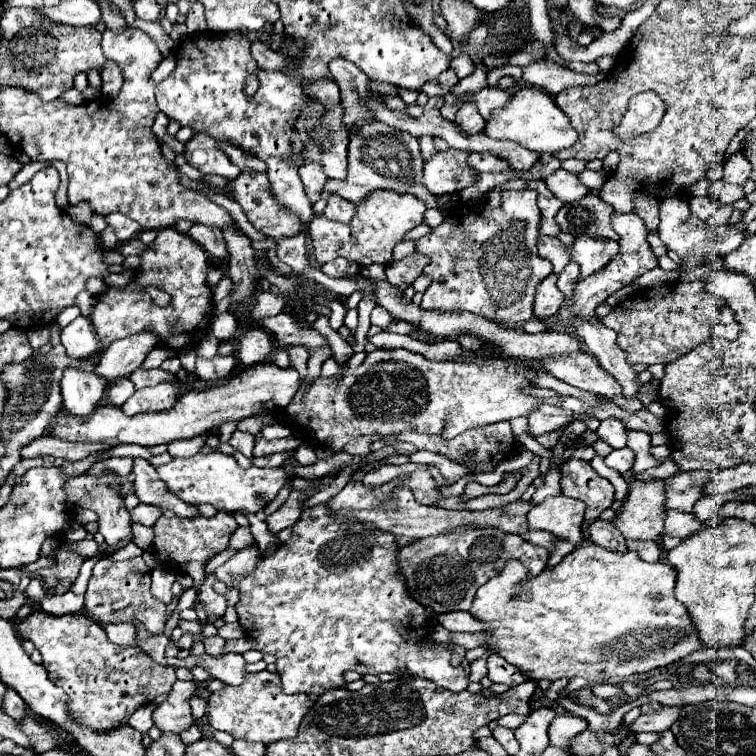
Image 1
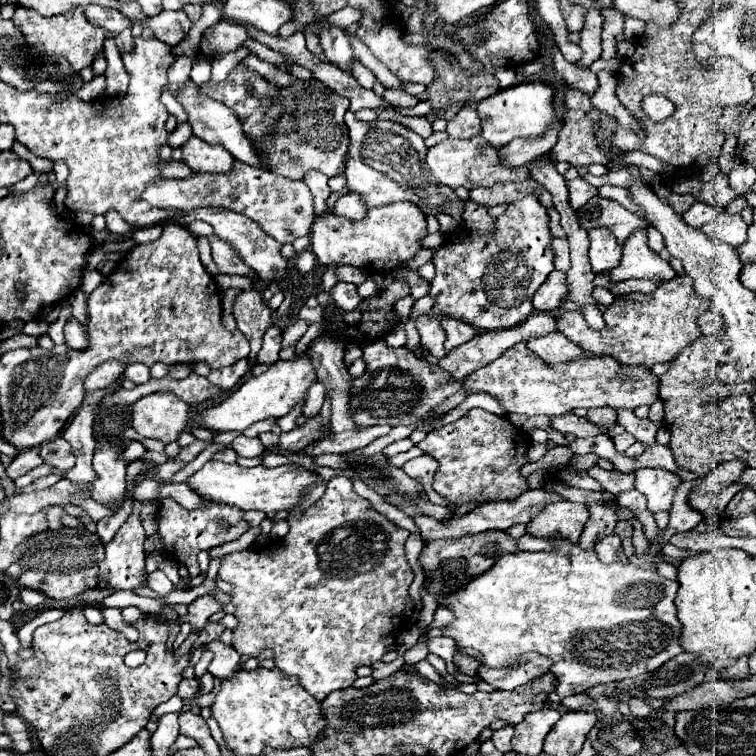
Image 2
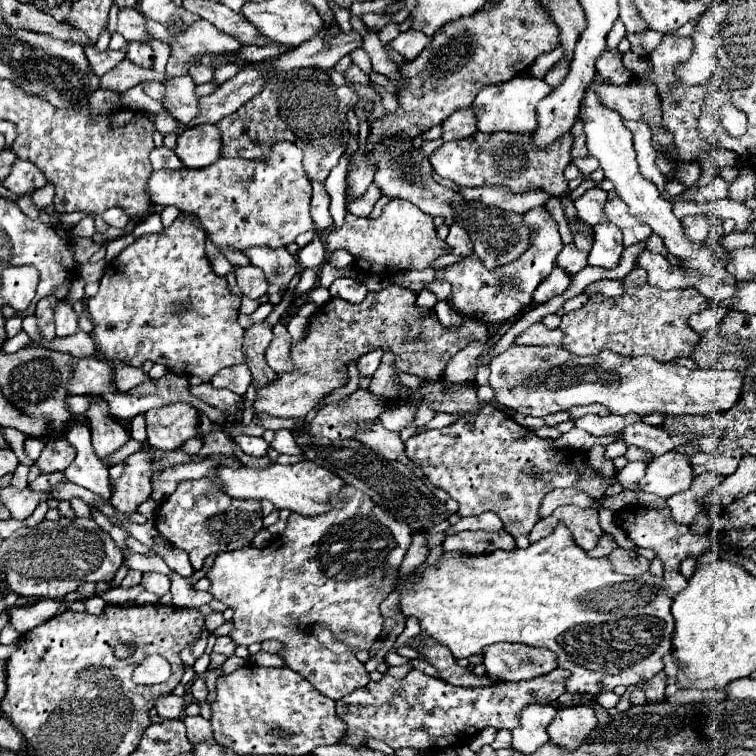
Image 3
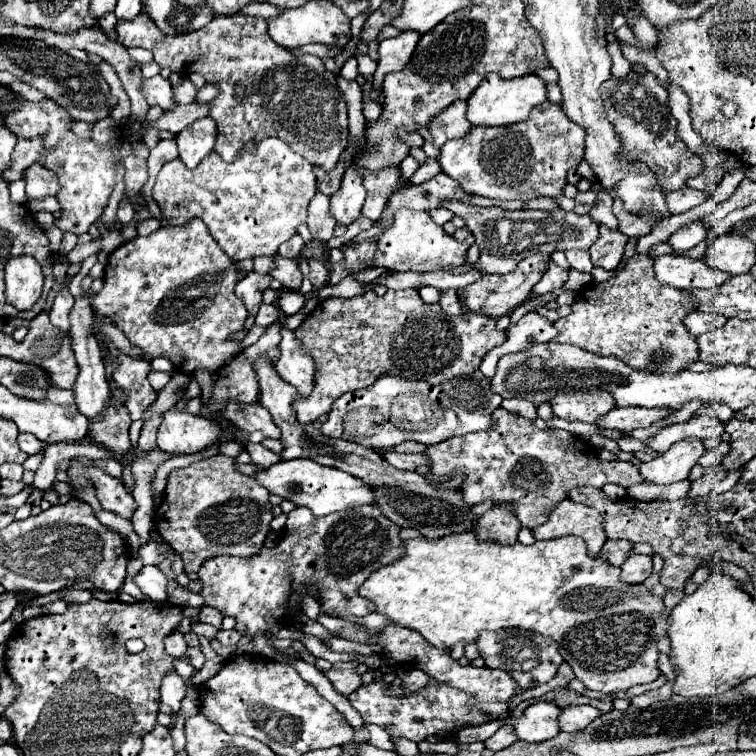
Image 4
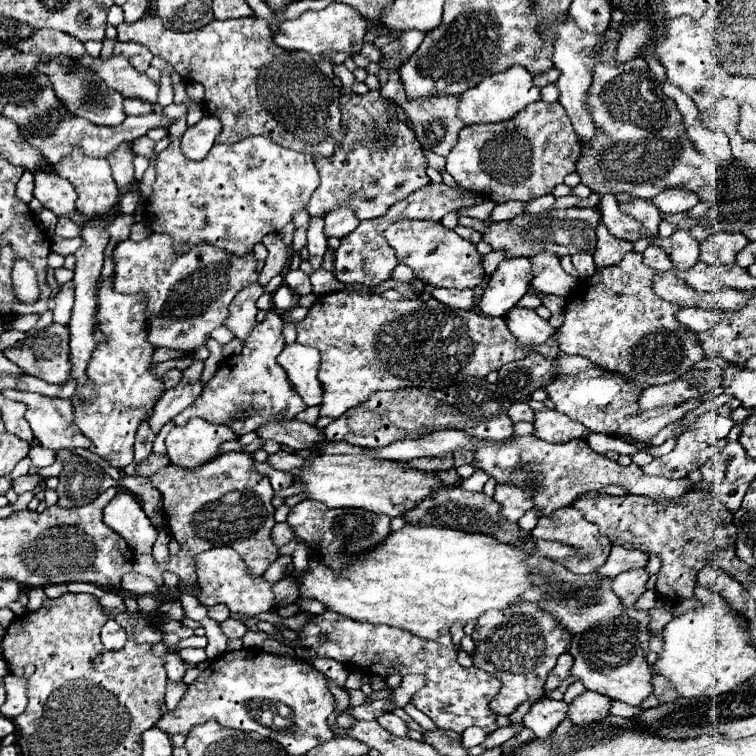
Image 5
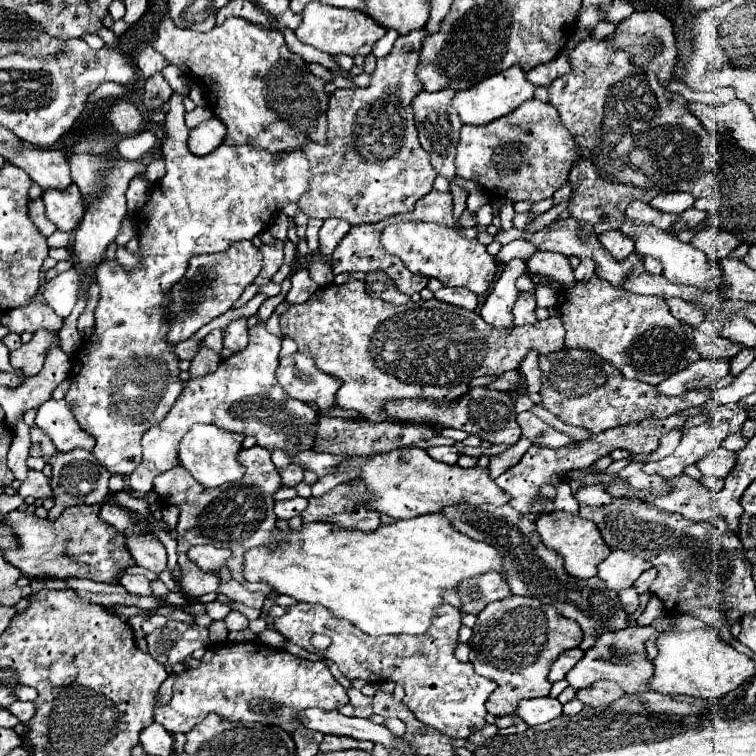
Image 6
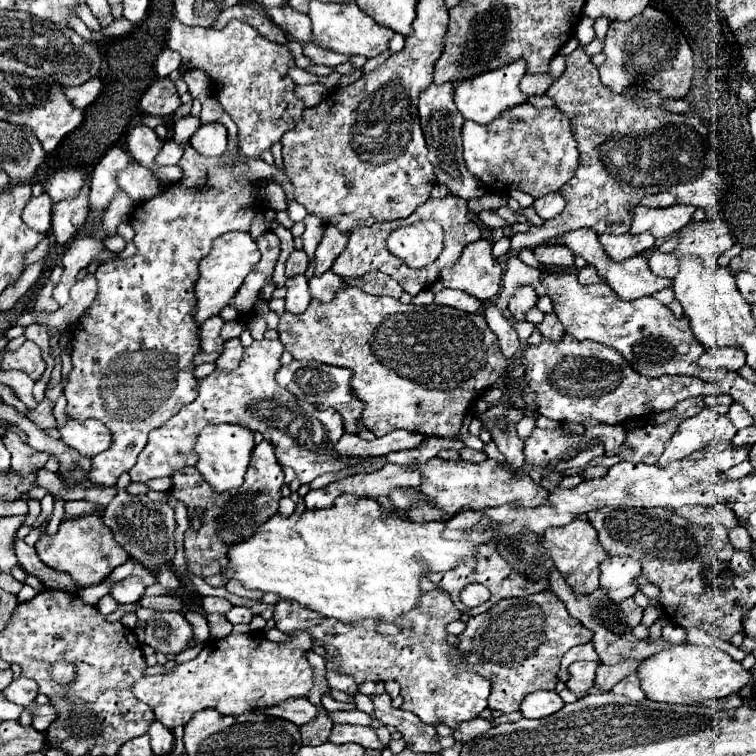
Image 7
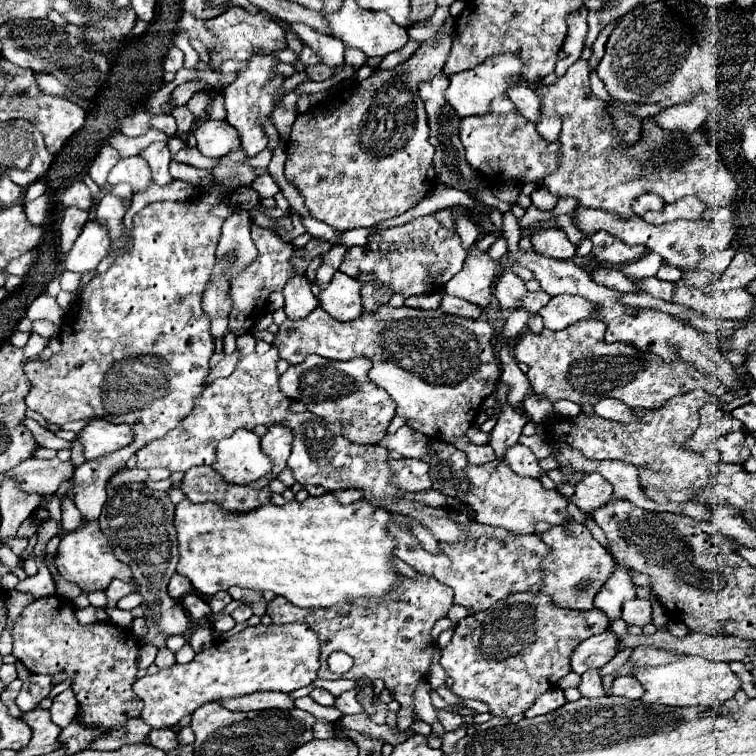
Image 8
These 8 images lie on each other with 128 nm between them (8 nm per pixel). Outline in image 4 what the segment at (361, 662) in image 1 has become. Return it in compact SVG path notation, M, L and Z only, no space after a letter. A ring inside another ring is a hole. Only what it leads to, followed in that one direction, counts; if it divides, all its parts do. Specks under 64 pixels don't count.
M364 504L350 508L346 512L330 514L324 518L314 518L308 508L294 508L288 514L288 522L284 528L284 538L274 546L274 548L262 548L256 556L240 558L240 556L214 556L208 558L200 570L198 576L204 582L202 586L202 596L208 606L218 608L224 616L234 616L238 630L244 636L254 638L258 632L270 632L274 624L282 624L290 616L290 620L296 620L302 616L302 598L310 596L308 588L318 590L318 602L320 610L326 616L336 616L336 618L346 618L346 616L368 616L376 610L376 606L370 600L364 600L358 594L358 586L370 576L370 572L398 560L404 554L404 542L400 538L400 526L392 524L376 504ZM348 660L348 662L336 662L334 668L330 668L328 672L324 672L324 676L332 682L334 690L342 696L350 696L356 688L360 688L362 678L356 672L356 668L360 666L358 660Z

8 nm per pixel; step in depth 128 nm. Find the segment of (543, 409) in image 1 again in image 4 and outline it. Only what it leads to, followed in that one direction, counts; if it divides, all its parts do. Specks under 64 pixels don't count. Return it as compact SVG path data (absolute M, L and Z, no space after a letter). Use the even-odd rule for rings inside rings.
M614 408L608 414L600 416L596 420L596 426L600 430L620 430L620 432L632 432L636 428L648 428L650 424L662 420L672 410L666 408Z

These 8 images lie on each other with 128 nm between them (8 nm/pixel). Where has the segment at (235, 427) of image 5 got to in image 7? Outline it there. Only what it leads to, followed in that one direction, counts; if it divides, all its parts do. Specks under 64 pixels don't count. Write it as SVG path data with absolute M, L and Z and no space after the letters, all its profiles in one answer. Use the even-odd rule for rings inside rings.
M254 340L246 350L244 350L244 358L240 362L238 368L224 372L220 368L216 368L210 376L204 376L198 380L198 398L192 404L186 404L176 416L172 416L172 420L168 420L164 426L152 430L148 434L148 444L144 446L144 450L138 456L136 466L128 472L132 482L140 482L146 484L154 478L166 478L172 476L176 470L184 468L184 466L194 466L196 464L196 456L192 454L192 446L196 442L196 434L208 426L208 424L238 424L244 426L252 432L260 432L272 446L276 452L276 458L280 464L294 468L294 472L298 474L302 484L310 484L316 476L326 474L326 472L340 472L346 468L346 464L342 464L338 460L338 456L334 454L334 444L338 442L338 438L344 434L344 426L342 426L342 418L338 412L334 410L314 410L314 412L306 412L296 404L296 398L280 388L274 380L274 372L278 372L280 368L280 354L284 352L284 346L280 344L280 340Z

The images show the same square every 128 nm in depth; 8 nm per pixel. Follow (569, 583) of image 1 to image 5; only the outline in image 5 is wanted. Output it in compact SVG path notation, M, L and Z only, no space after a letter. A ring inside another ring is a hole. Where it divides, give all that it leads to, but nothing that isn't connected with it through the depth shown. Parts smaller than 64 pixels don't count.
M406 524L402 530L392 532L392 536L388 536L388 540L384 540L380 546L370 550L366 560L352 560L350 568L344 570L344 574L340 576L334 576L330 568L310 556L308 572L300 580L300 596L320 600L338 614L358 622L388 624L418 634L424 640L436 640L442 628L452 628L458 622L466 626L468 622L476 622L488 610L504 610L516 604L524 604L526 600L522 598L522 594L530 588L536 588L530 578L542 576L536 568L528 566L528 558L532 556L542 556L550 560L562 560L570 556L584 558L578 548L550 540L534 540L534 548L524 550L520 546L498 542L494 536L488 534L470 534L450 528ZM598 574L598 586L592 588L594 596L590 602L576 598L550 600L544 596L536 604L542 612L548 612L562 628L572 634L568 654L574 658L574 666L570 674L592 692L610 696L610 700L622 700L630 706L638 706L654 690L652 672L646 662L650 632L646 640L640 636L644 630L648 630L650 614L646 610L638 610L634 604L624 608L610 586L612 578L602 578Z

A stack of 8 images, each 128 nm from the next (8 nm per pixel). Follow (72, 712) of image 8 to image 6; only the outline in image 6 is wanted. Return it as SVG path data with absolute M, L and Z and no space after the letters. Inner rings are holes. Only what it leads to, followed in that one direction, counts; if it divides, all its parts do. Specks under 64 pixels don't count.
M16 700L16 702L12 702L12 704L8 706L8 710L10 710L12 714L16 714L22 724L26 724L26 722L32 718L32 714L34 714L34 704L32 704L32 702L20 702L20 700Z

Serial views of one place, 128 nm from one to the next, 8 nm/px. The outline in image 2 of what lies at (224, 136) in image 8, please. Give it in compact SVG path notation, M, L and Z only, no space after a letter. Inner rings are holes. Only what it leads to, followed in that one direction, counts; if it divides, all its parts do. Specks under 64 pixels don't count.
M196 136L182 146L182 158L192 172L228 172L228 168L234 164L230 152L224 152L220 146L210 146Z

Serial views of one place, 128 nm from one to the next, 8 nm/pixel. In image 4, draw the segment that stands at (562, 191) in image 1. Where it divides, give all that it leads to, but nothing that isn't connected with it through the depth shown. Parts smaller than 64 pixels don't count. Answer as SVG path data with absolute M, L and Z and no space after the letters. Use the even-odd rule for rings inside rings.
M600 192L592 210L588 212L592 216L592 220L596 220L598 224L606 224L610 228L618 228L618 220L612 214L612 198L608 192Z

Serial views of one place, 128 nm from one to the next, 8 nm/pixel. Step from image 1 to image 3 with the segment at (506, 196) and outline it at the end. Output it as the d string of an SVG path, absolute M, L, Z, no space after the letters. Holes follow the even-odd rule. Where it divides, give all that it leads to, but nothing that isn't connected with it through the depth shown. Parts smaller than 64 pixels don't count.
M544 206L530 208L528 212L520 214L522 224L530 230L532 240L528 252L524 252L520 258L508 262L506 266L496 266L492 270L484 268L484 264L478 260L478 256L468 256L462 262L450 264L436 272L436 280L450 282L452 294L450 294L450 306L460 312L466 318L474 318L480 322L486 322L488 326L504 324L510 318L522 316L526 310L532 308L532 294L538 288L538 284L552 272L554 260L562 250L558 226L552 220L552 216L544 210Z

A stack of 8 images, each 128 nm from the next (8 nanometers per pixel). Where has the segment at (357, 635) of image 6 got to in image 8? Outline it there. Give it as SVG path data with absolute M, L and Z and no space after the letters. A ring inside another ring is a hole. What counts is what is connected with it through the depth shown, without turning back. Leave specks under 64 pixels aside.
M418 576L416 580L404 578L402 592L398 598L390 602L370 602L358 600L354 604L340 604L334 608L296 608L286 602L282 596L276 596L268 602L266 614L272 618L274 624L290 624L290 622L306 622L320 640L322 654L320 654L320 670L318 678L336 680L344 678L344 674L332 674L328 670L326 658L334 650L342 650L354 658L354 666L346 672L348 680L354 680L360 688L364 680L384 680L384 686L394 692L394 700L400 702L402 710L414 710L414 690L420 682L424 682L432 668L434 658L434 638L430 636L434 624L440 618L448 616L448 610L454 606L452 590L430 576Z

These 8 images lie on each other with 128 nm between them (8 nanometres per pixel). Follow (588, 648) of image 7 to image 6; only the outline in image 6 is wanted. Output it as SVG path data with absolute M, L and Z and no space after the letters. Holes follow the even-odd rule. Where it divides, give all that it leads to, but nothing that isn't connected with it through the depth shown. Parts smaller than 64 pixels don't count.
M574 648L574 650L566 650L560 654L560 658L554 662L554 666L550 668L550 674L548 674L548 680L550 682L556 682L556 680L562 680L570 668L574 668L574 664L584 656L584 650L582 648Z

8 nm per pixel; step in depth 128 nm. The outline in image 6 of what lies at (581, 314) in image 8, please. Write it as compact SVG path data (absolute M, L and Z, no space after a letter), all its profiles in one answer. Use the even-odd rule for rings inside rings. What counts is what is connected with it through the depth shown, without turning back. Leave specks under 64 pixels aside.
M348 280L346 284L330 284L316 290L304 304L294 304L290 310L286 310L280 322L284 336L290 336L298 344L300 352L308 352L314 358L318 370L342 380L334 404L338 408L358 410L370 422L386 420L386 414L380 410L380 404L386 400L458 400L464 392L468 392L468 386L474 378L500 376L508 370L518 370L530 350L536 350L540 356L562 350L566 334L564 324L558 316L528 326L514 326L512 330L504 332L504 328L492 328L488 322L484 322L478 312L456 308L434 298L396 306L382 298L372 298L360 284L360 280Z

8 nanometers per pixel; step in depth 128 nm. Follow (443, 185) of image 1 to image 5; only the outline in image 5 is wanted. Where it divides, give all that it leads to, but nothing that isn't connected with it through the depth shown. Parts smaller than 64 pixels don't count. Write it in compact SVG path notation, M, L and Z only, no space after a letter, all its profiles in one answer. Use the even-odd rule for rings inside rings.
M536 102L524 108L524 112L518 112L512 120L498 122L498 124L482 124L482 126L466 126L460 132L458 144L452 148L452 152L446 156L446 170L452 174L452 178L468 192L482 194L490 198L492 202L508 202L508 200L520 200L530 202L532 198L550 194L556 184L564 182L564 176L576 170L576 162L582 154L580 142L574 134L572 122L568 120L564 108L560 102L546 104Z

